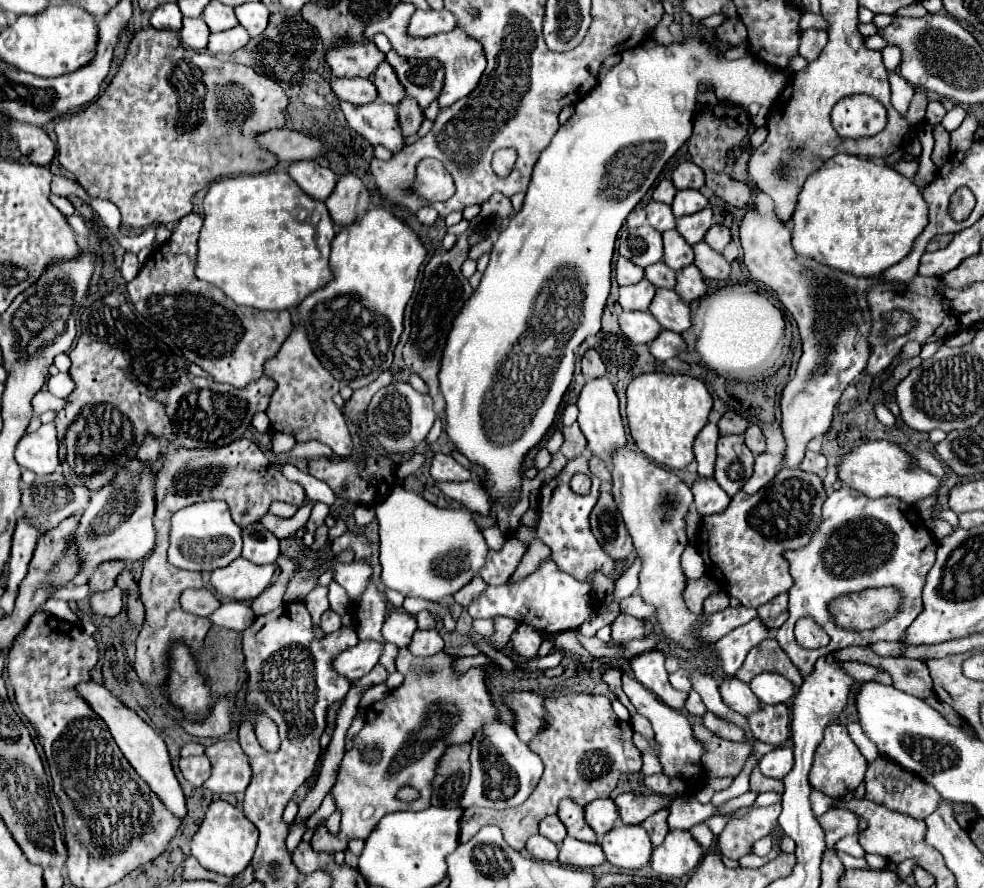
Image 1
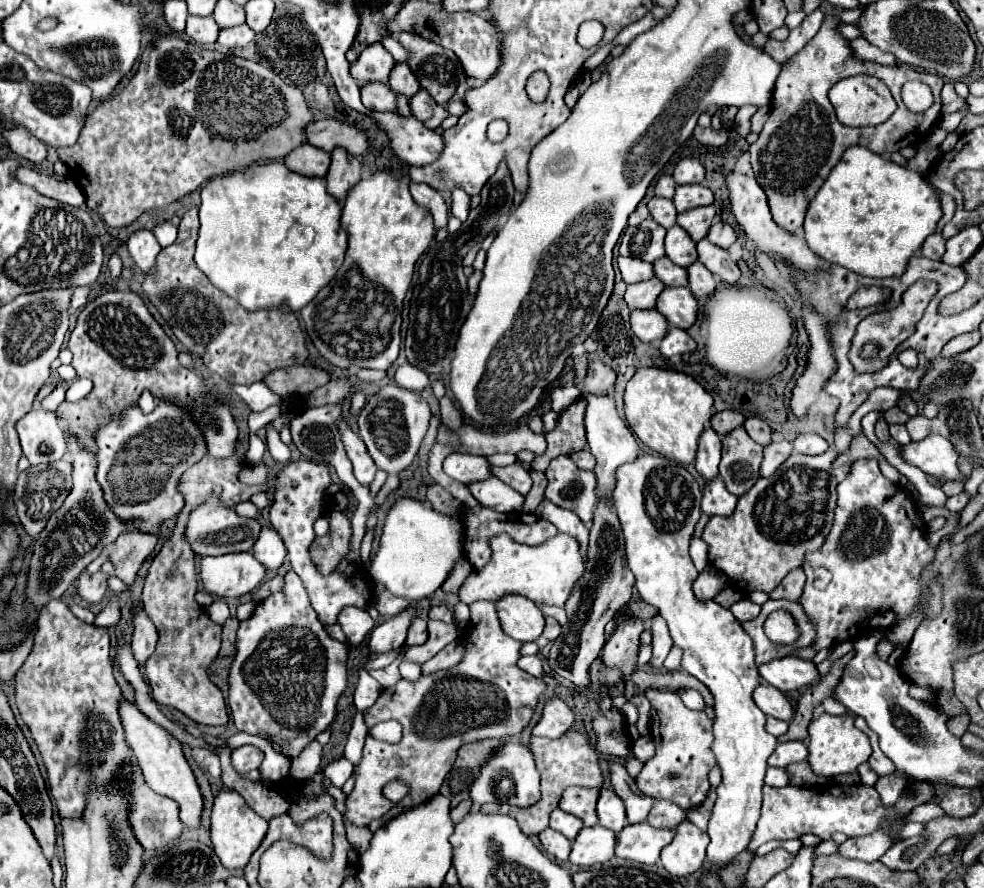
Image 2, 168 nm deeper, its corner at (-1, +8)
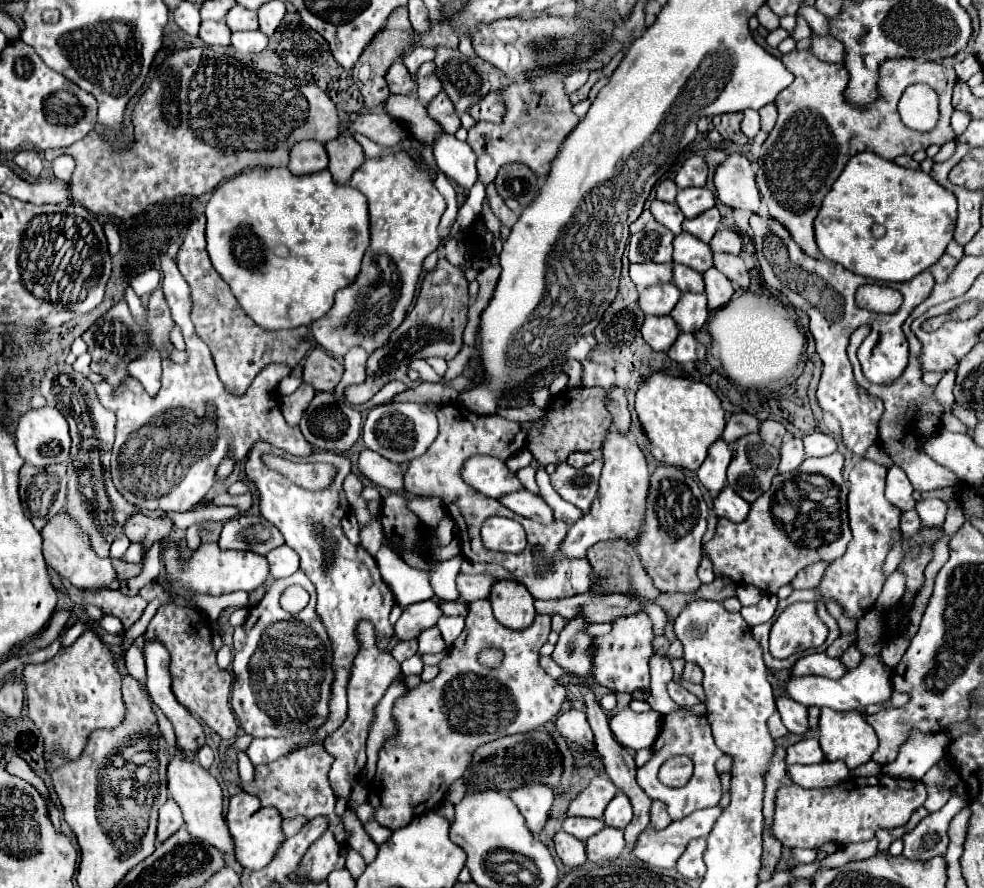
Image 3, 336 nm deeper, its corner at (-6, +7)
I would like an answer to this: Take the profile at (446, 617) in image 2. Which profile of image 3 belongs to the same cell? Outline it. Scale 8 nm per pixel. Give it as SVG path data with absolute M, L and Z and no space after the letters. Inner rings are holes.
M444 601L440 603L440 609L444 611L444 615L468 615L468 605L464 601Z

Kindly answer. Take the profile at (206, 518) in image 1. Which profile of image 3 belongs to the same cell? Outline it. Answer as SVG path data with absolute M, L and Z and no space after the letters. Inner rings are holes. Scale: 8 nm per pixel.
M238 515L238 519L224 523L218 543L222 549L268 555L274 547L284 545L284 537L270 521L260 515Z

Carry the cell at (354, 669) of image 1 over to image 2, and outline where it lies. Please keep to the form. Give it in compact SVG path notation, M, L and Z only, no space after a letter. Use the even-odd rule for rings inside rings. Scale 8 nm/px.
M409 606L401 614L377 624L369 632L369 638L367 638L369 652L389 652L389 650L401 648L405 644L407 628L413 618L415 618L415 610L413 610L413 606Z

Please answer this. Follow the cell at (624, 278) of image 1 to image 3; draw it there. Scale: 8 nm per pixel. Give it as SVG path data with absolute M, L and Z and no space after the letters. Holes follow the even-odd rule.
M642 263L642 265L630 265L630 279L638 289L668 283L672 281L672 263L656 265L656 263Z

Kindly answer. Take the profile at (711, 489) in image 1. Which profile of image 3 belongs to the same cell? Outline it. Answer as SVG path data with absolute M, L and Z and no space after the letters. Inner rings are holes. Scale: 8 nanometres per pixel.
M724 487L720 495L714 499L714 513L718 517L726 517L732 523L742 523L748 517L750 503L736 495L730 487Z

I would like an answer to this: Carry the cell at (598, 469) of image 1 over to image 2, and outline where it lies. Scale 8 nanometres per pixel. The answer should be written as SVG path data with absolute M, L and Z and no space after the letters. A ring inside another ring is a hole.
M581 450L581 452L573 452L571 454L573 462L581 468L581 470L593 470L595 468L595 458L589 450Z

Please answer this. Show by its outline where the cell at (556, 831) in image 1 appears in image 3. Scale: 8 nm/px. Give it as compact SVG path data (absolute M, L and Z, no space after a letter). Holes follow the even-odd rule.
M566 817L564 819L564 831L578 837L580 841L586 841L588 837L592 837L594 833L604 829L604 821L602 819L582 819L582 817Z

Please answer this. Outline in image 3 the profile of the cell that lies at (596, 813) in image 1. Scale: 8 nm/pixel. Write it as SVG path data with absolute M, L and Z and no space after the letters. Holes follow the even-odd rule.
M618 791L616 797L608 803L608 807L604 811L604 823L608 827L624 829L630 821L632 821L632 805L630 805L630 799L622 791Z

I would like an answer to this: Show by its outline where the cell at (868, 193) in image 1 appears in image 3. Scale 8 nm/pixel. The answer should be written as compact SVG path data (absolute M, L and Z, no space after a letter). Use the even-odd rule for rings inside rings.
M870 151L850 157L814 221L820 253L848 271L878 281L910 281L930 269L954 237L956 197L920 169L906 169Z

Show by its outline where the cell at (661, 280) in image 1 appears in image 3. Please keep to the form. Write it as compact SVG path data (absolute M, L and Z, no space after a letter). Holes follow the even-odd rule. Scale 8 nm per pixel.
M674 265L674 281L682 293L692 291L692 293L704 293L704 279L700 273L686 265Z

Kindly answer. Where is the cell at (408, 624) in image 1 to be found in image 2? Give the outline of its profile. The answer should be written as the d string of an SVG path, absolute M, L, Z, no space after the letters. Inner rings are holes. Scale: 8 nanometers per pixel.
M415 618L415 622L409 624L405 644L413 646L413 644L423 644L425 640L427 640L427 622L421 618Z

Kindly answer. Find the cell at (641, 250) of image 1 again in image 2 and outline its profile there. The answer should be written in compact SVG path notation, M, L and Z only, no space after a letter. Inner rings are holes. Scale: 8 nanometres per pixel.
M647 218L639 226L627 226L623 230L619 252L623 256L633 256L645 262L655 262L657 258L665 256L663 238L665 238L665 228L657 226L657 222Z

